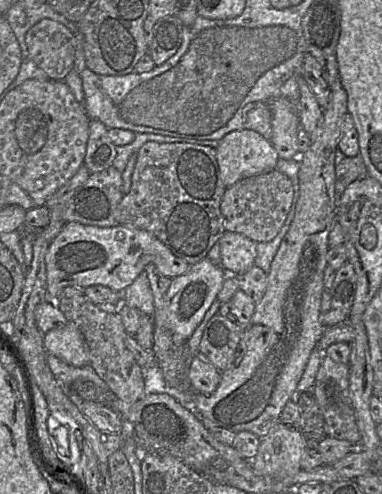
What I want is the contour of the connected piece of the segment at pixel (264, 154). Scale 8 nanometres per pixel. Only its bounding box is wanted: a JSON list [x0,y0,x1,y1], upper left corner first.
[216,130,280,188]

